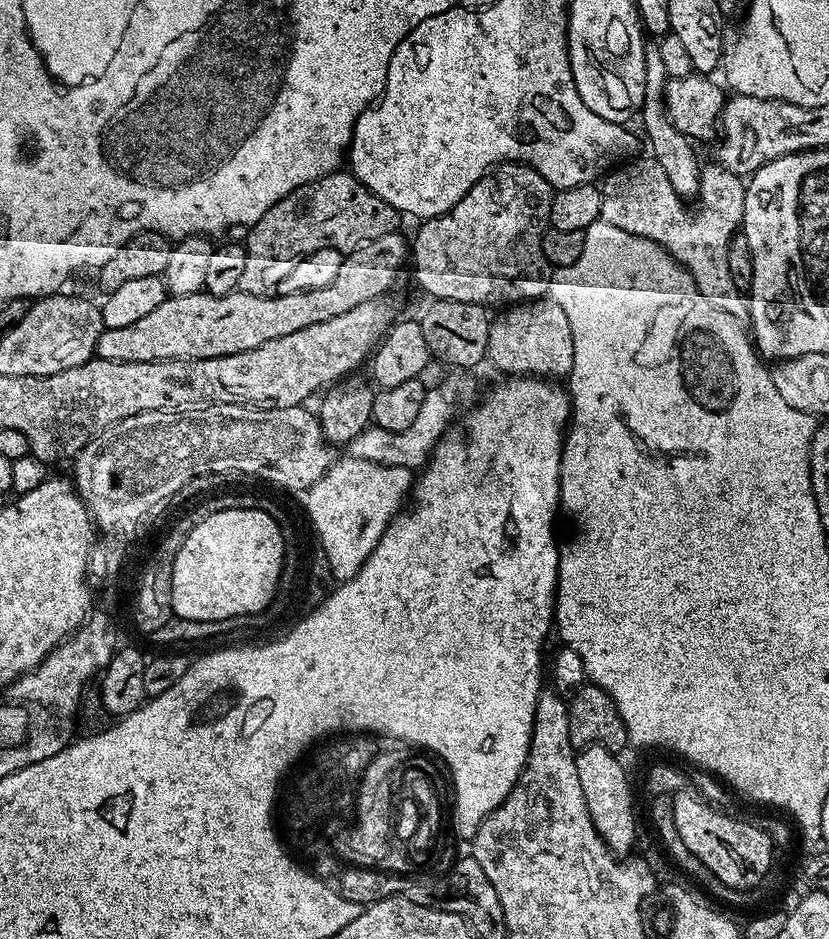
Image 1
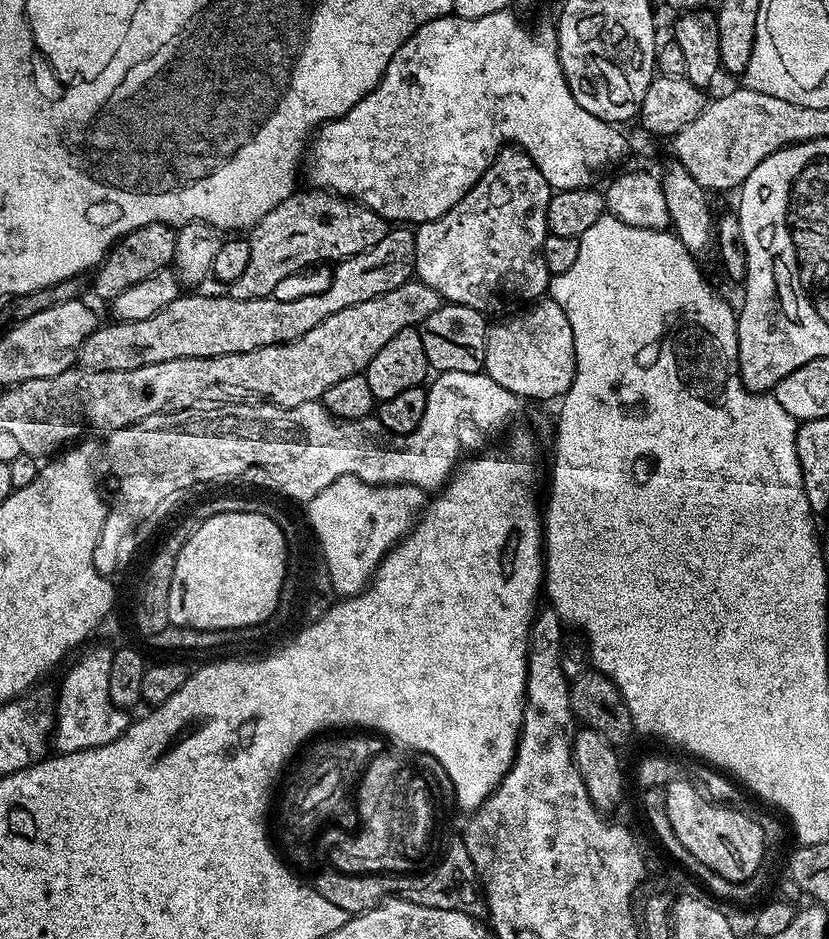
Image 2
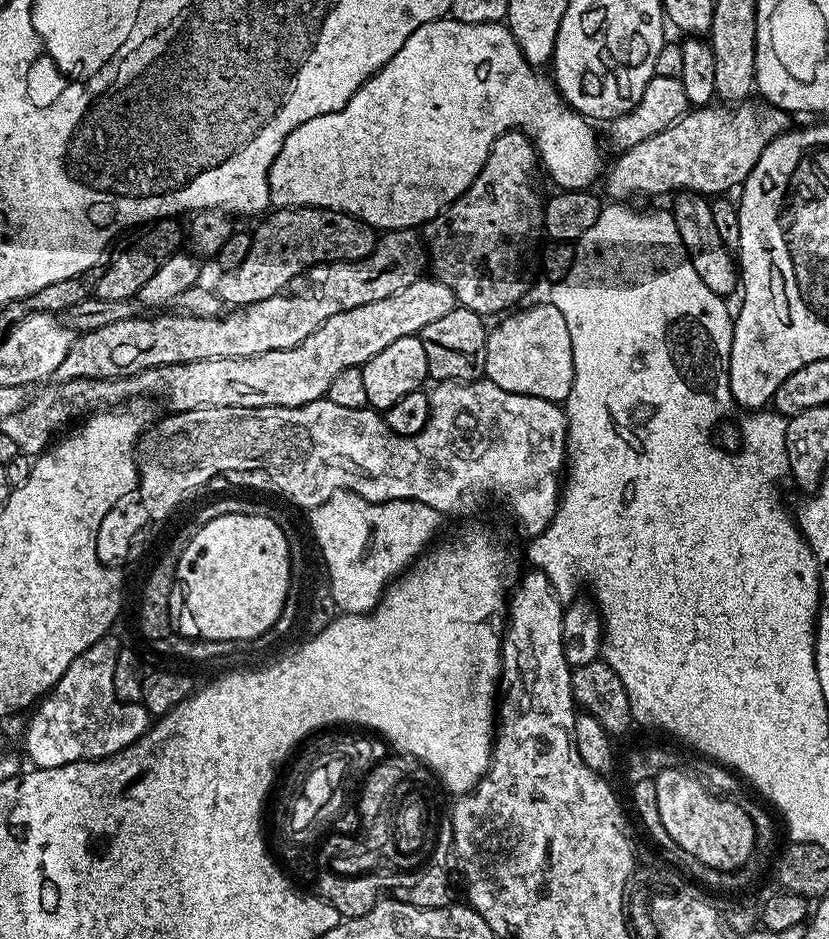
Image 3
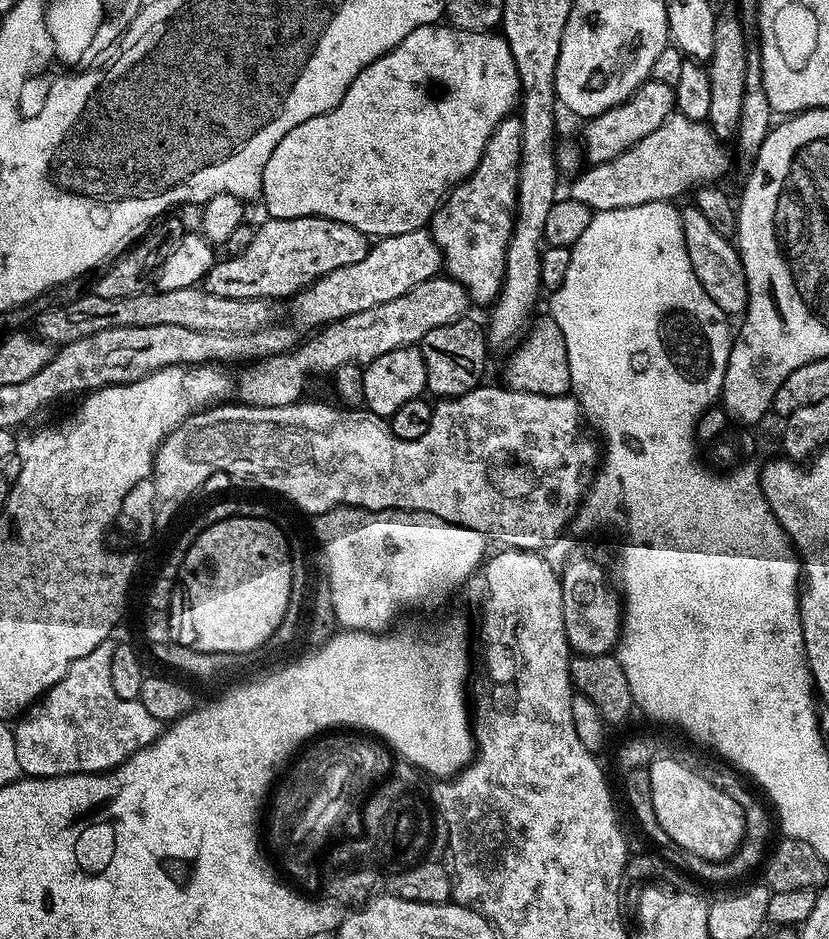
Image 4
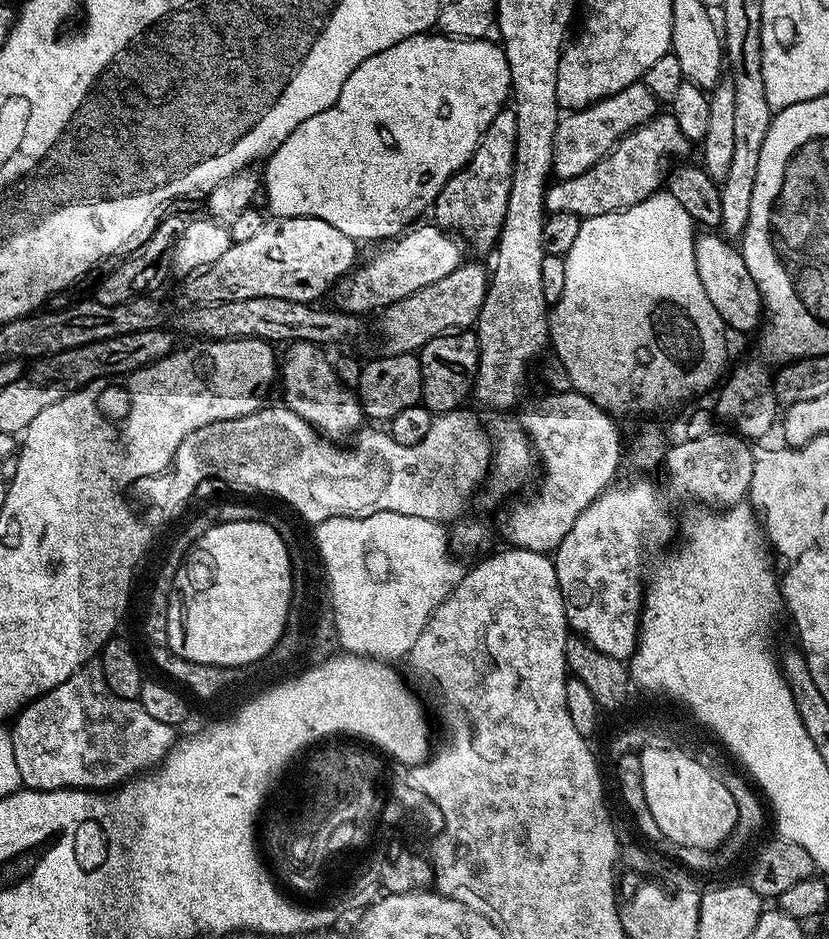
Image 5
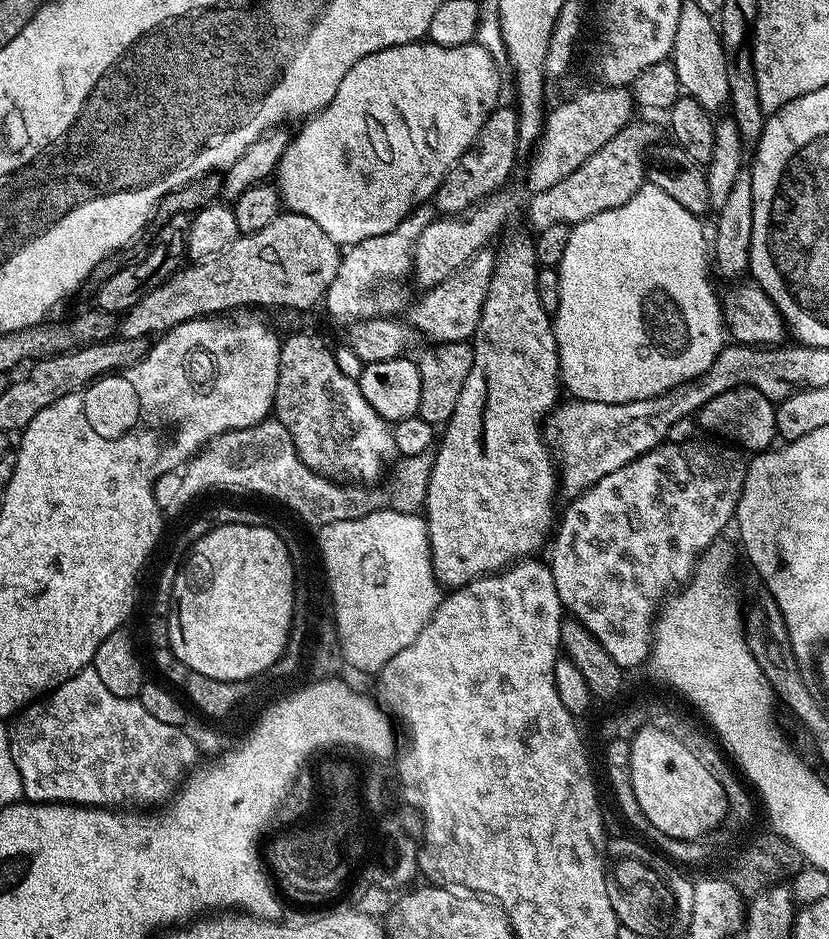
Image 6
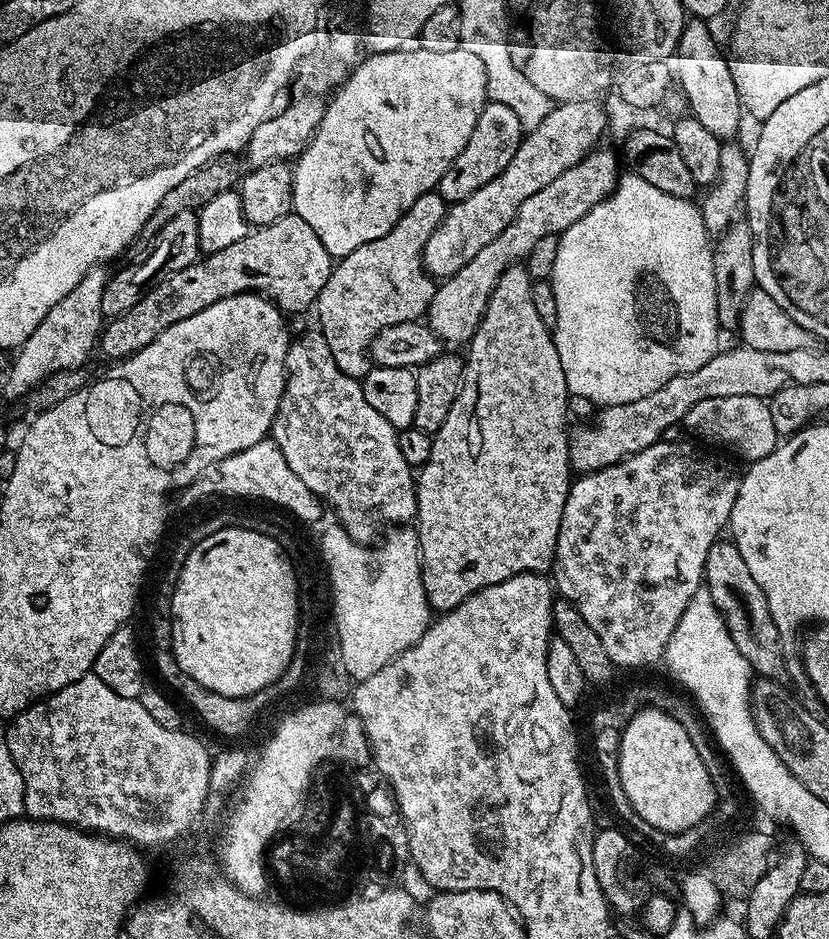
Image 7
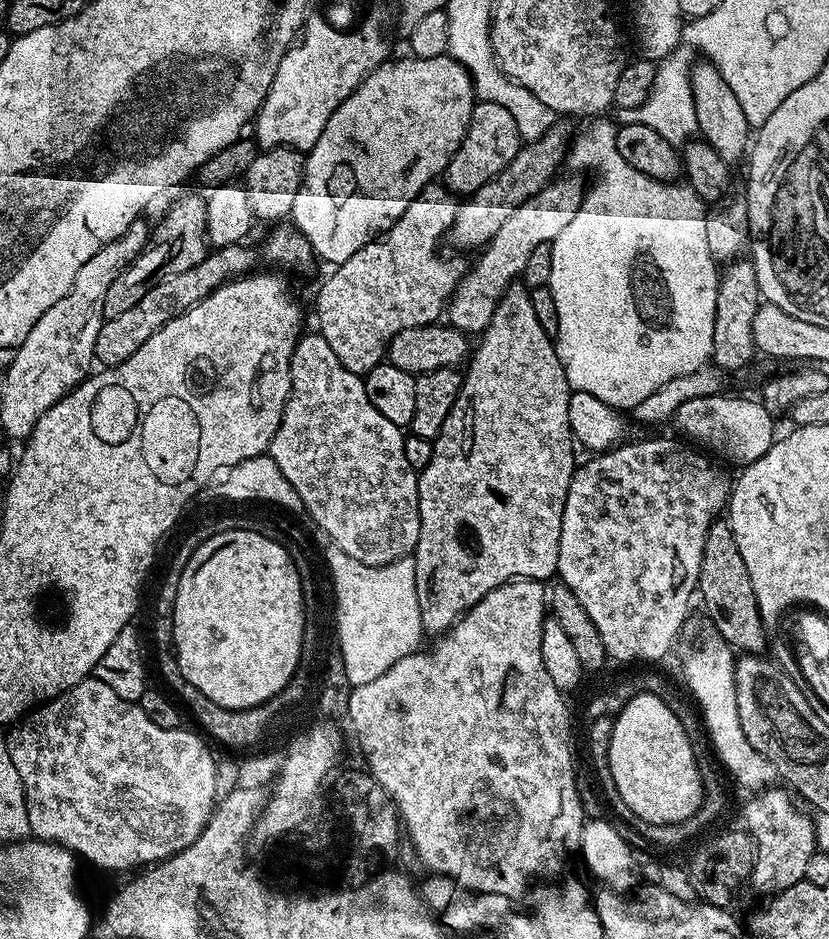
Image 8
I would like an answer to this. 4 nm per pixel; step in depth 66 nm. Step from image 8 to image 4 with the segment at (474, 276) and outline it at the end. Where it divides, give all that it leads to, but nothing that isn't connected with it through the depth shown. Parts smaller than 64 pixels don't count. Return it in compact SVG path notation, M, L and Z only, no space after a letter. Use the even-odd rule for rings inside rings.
M673 111L654 134L646 134L642 142L618 154L618 158L585 167L569 186L567 195L582 202L582 206L592 209L593 213L622 210L659 200L672 202L683 192L691 193L703 185L720 182L728 172L728 160L730 164L729 149L727 152L724 148L727 147L718 143L707 123ZM447 274L431 276L426 282L414 286L406 294L398 298L390 298L390 302L382 302L370 310L362 310L358 314L350 314L341 320L333 320L323 330L317 331L313 340L297 343L290 352L278 356L261 359L241 380L234 384L234 392L239 403L249 408L273 408L295 404L304 392L304 379L317 372L327 377L341 368L343 364L366 365L382 354L390 354L390 350L411 348L419 345L430 330L438 326L446 326L450 322L461 319L470 308L468 292L460 283Z

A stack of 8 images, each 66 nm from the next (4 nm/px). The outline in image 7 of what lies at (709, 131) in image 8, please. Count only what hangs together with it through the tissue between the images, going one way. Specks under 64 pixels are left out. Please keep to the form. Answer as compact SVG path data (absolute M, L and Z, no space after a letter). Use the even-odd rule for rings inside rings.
M695 18L689 19L685 23L681 32L680 42L674 53L674 80L684 91L684 100L688 103L687 111L710 134L717 136L721 142L728 142L740 128L740 116L742 117L742 105L738 88L734 86L734 78L730 74L728 57L716 45L716 40L712 37L712 32L707 23Z

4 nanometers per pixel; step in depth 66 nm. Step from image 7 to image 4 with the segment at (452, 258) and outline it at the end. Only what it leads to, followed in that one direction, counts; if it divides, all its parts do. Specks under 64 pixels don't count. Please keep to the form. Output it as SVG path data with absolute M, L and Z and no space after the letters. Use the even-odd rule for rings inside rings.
M651 78L645 80L628 100L598 114L583 125L585 128L582 152L587 163L589 165L601 164L618 158L618 154L642 142L646 134L654 134L654 130L658 130L658 126L662 126L662 122L666 122L666 118L672 115L675 107L676 94L671 85L662 84ZM419 228L410 230L410 234L394 234L377 239L362 262L338 266L338 270L330 270L330 274L319 277L303 292L291 297L292 324L296 328L312 327L312 330L316 330L331 324L333 320L370 310L382 302L390 302L390 298L406 294L414 286L437 275L441 268L440 247L434 242L431 231Z

